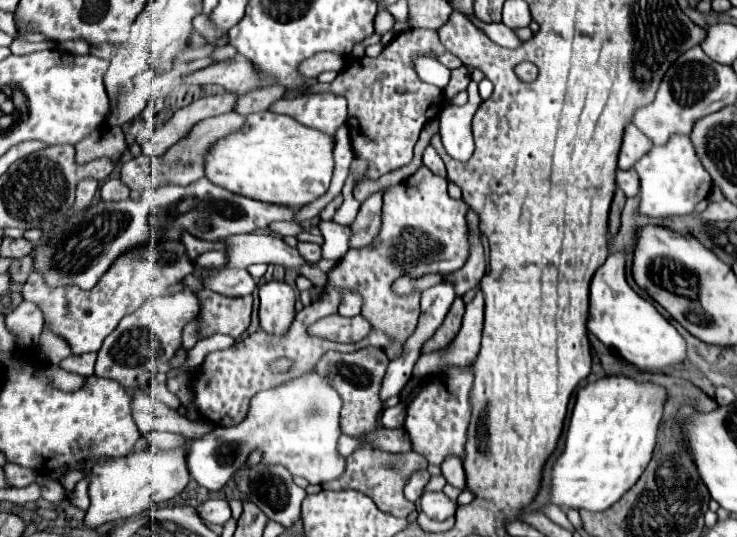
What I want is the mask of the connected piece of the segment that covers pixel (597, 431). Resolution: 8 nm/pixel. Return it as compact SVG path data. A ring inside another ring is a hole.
M623 374L603 376L597 382L579 388L565 450L553 466L553 504L561 508L585 508L591 512L607 510L611 504L615 504L639 480L651 460L657 428L663 416L663 404L665 388L653 382L637 382Z

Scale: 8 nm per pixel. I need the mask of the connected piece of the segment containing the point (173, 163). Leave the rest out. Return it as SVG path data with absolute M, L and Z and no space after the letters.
M229 112L229 114L221 114L221 116L213 116L213 118L209 118L209 120L197 122L197 124L191 128L191 132L189 132L187 138L179 140L179 142L173 144L163 156L159 156L161 172L167 176L167 182L169 182L169 184L175 184L175 186L187 186L187 184L191 184L191 182L203 178L203 176L205 176L205 172L203 172L203 156L205 156L205 152L207 152L207 150L211 148L211 144L217 142L219 138L225 138L227 134L239 130L239 128L243 126L243 120L245 120L245 116L241 116L241 114L237 114L237 112Z

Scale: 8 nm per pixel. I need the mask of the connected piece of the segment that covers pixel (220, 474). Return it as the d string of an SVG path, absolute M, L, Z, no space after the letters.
M315 370L283 382L275 388L259 392L251 400L245 420L237 426L215 428L211 434L195 440L187 452L187 466L191 476L209 490L221 490L251 452L261 452L263 464L279 464L293 476L303 476L309 484L323 484L335 480L345 472L345 458L337 450L341 436L339 426L341 396Z

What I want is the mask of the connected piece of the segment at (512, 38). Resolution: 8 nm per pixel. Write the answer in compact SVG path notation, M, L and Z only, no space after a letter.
M473 20L473 24L483 30L495 44L505 46L505 48L519 48L523 42L517 38L517 34L513 30L509 30L505 24L483 24L481 20Z

